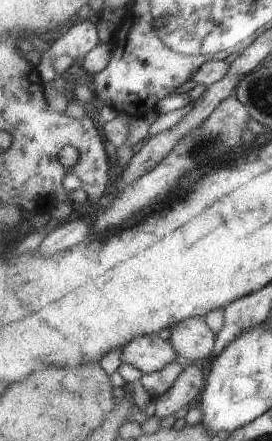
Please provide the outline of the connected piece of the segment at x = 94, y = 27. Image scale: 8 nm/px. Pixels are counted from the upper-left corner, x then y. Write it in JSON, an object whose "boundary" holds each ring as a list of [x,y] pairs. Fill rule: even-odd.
{"boundary":[[[98,19],[84,20],[73,24],[64,36],[51,42],[51,49],[47,55],[53,58],[70,55],[76,62],[81,62],[100,43]]]}

